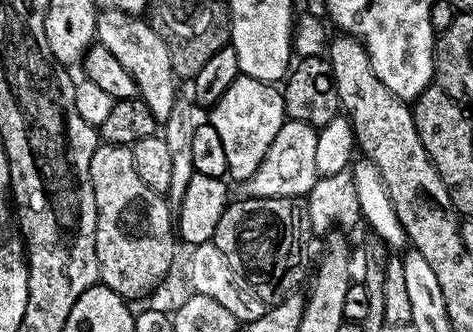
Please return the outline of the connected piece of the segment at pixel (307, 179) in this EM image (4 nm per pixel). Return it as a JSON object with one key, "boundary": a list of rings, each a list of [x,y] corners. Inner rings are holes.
{"boundary":[[[284,119],[281,130],[277,130],[277,138],[273,138],[273,146],[269,146],[261,166],[248,180],[242,181],[242,195],[247,198],[306,197],[320,180],[318,137],[318,131],[311,124]]]}

